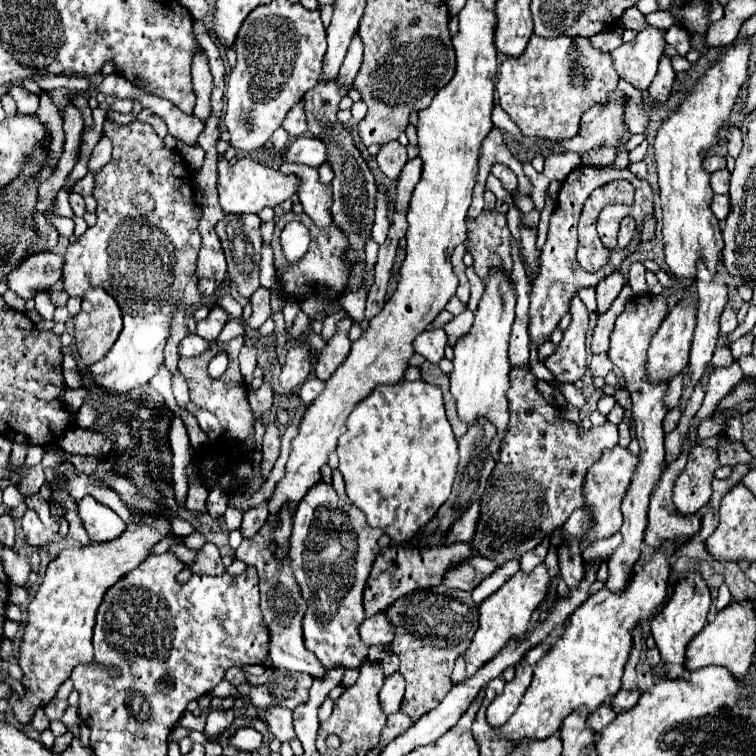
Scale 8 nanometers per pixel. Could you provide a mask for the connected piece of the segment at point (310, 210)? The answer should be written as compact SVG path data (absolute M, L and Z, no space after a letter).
M280 165L280 171L294 173L300 177L302 183L298 189L298 197L304 207L304 213L314 221L314 225L320 225L320 229L332 225L332 191L330 187L318 181L318 171L306 165Z

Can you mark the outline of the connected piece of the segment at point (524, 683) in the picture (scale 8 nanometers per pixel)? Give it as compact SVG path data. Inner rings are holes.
M526 663L516 665L516 675L510 683L506 683L506 689L502 695L498 695L490 707L488 707L488 723L494 727L504 725L504 721L508 721L508 717L512 717L512 713L516 711L520 704L520 699L526 691L526 687L530 685L530 673L532 667Z

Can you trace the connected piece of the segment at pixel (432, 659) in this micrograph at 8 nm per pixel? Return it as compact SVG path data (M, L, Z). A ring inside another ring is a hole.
M436 585L400 597L386 609L386 615L396 625L396 637L392 645L394 653L400 657L400 673L406 679L402 711L406 711L412 721L416 721L420 715L432 711L450 691L454 661L468 649L478 629L478 609L470 593Z

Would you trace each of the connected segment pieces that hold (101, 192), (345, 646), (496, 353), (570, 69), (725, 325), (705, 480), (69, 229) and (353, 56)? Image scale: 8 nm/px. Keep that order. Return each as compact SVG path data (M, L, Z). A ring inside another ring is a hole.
M114 121L104 123L104 135L112 139L112 159L96 173L94 199L98 203L96 215L98 221L94 227L86 229L76 243L70 243L64 259L64 291L70 297L84 297L86 291L100 287L110 293L122 309L124 329L114 347L108 351L104 359L90 365L92 379L112 393L128 393L134 387L146 385L158 369L164 365L164 347L170 337L170 321L178 313L178 309L190 311L202 303L202 293L198 289L196 279L196 259L202 245L202 237L198 231L198 215L194 203L194 171L184 161L184 157L176 149L168 149L164 139L156 135L156 131L148 123L128 123L118 125ZM140 193L148 193L154 199L154 209L148 215L142 215L132 199Z
M320 481L320 485L314 485L306 497L298 503L294 513L294 531L290 537L290 559L292 559L292 571L294 577L304 593L304 599L308 603L308 613L304 615L304 643L306 649L310 649L318 661L332 669L332 667L360 667L368 657L368 645L360 641L360 621L366 619L364 607L362 607L362 591L366 585L366 579L370 575L372 563L380 551L378 539L384 531L374 529L366 523L364 513L356 509L348 501L340 501L334 487Z
M494 273L484 281L486 291L478 303L476 319L468 335L464 335L458 345L454 347L454 371L450 373L452 383L452 395L456 399L458 417L468 425L478 425L478 419L488 419L496 427L496 435L488 441L488 449L492 457L498 457L500 441L504 439L504 433L508 431L508 385L510 385L510 359L508 359L508 339L510 329L514 325L514 305L516 295L512 291L510 279L502 273Z
M530 37L520 57L508 57L500 65L498 97L500 107L522 129L526 137L550 141L570 139L578 133L580 115L594 103L602 103L618 85L618 73L608 53L592 49L584 37Z
M730 303L724 307L724 313L720 317L720 337L718 337L718 347L728 347L730 341L728 341L728 335L738 327L738 321L736 321L736 311L730 307Z
M696 445L690 451L686 469L674 483L674 505L682 515L698 513L710 501L710 481L718 467L720 463L714 449Z
M54 217L54 227L56 227L56 231L60 233L60 235L64 235L64 237L70 237L72 233L74 233L74 221L72 219L56 219Z
M354 33L352 43L350 43L350 47L348 47L348 53L346 53L344 63L342 63L342 67L340 67L340 73L338 73L338 75L340 75L338 79L340 79L340 83L342 83L344 87L350 87L352 81L354 81L354 77L356 77L356 73L360 71L362 53L364 53L364 45L362 45L358 33Z

